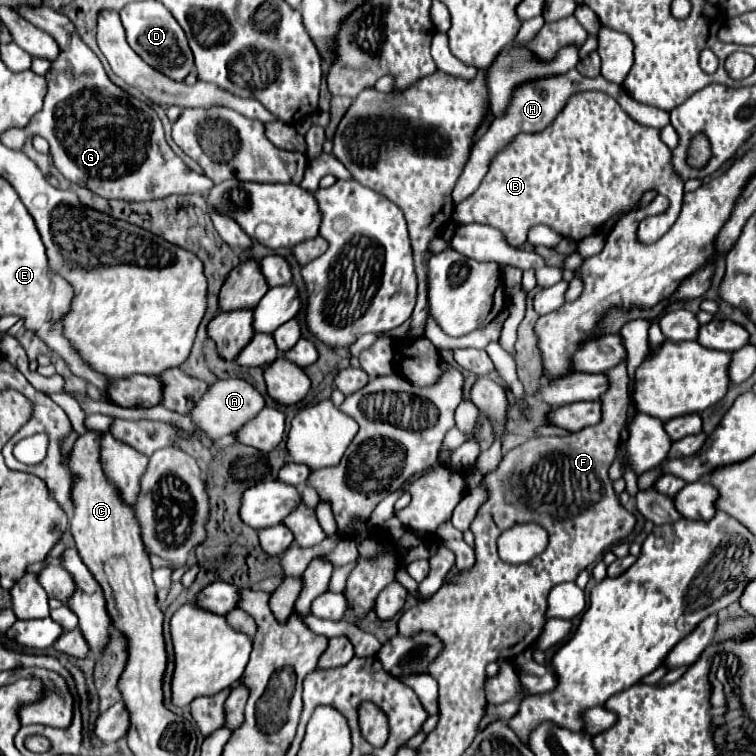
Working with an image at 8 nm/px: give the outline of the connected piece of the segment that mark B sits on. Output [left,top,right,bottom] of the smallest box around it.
[453,91,683,247]

